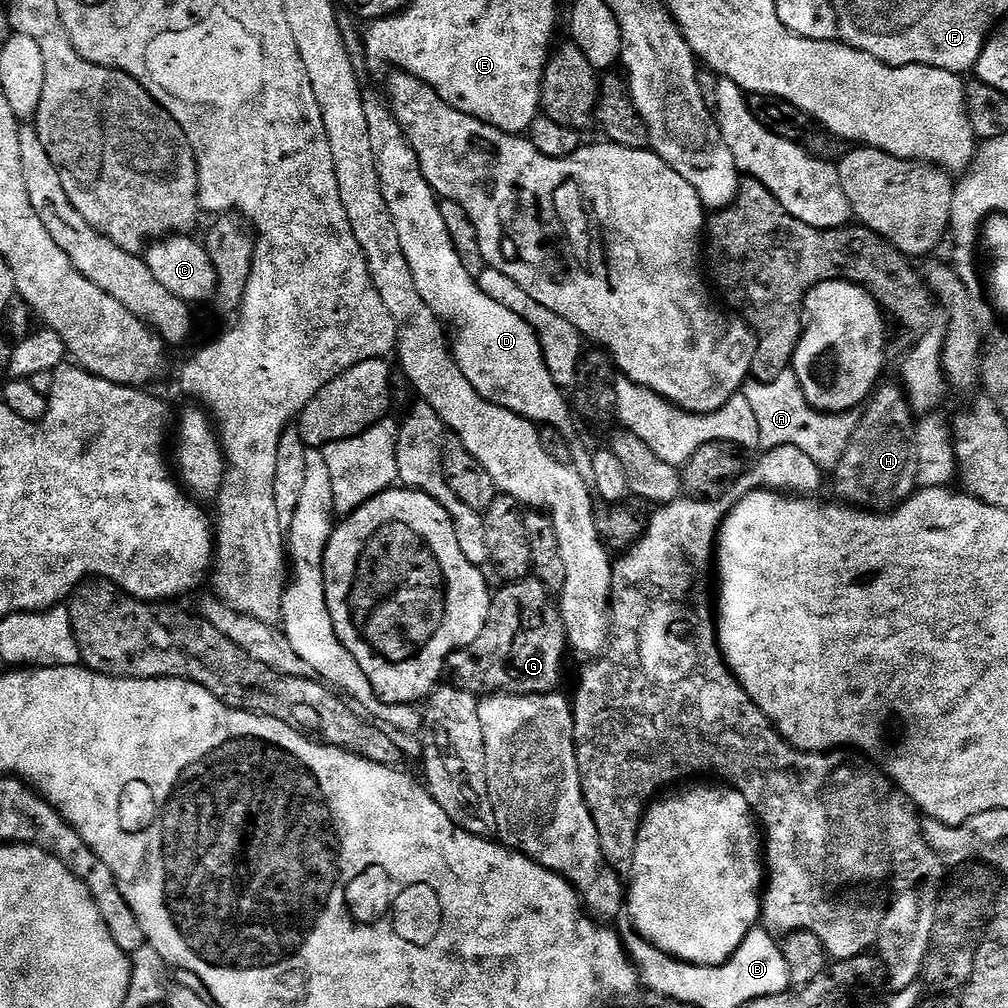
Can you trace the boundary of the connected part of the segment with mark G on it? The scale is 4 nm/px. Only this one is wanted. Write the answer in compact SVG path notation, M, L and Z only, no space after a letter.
M535 578L514 580L503 587L492 597L482 634L459 657L459 687L473 694L547 696L555 693L560 684L560 659L566 653L564 623L557 601Z

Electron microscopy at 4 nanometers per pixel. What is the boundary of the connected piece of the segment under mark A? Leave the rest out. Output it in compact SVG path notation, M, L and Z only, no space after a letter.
M791 370L783 372L769 384L745 383L742 395L746 402L750 402L750 410L754 412L761 449L790 446L795 452L802 453L807 460L814 461L822 470L835 468L856 430L858 416L855 411L833 414L811 408L796 380L796 373Z

